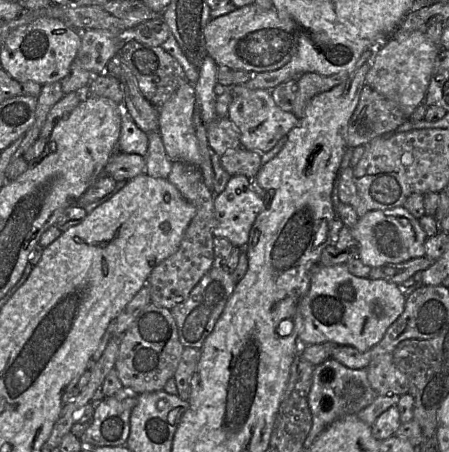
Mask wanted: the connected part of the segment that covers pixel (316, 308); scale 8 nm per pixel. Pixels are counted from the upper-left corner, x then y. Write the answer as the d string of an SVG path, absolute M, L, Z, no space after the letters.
M315 264L311 267L309 290L300 301L303 327L298 338L306 345L333 342L337 345L355 347L361 352L371 350L381 341L389 326L403 313L406 299L395 283L383 279L357 277L348 271L345 264Z

